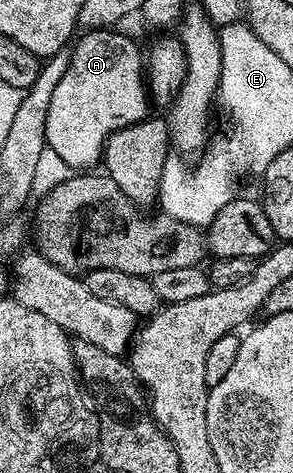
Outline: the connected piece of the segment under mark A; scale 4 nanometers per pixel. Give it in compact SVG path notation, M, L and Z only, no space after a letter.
M113 28L91 29L83 32L83 37L79 36L73 42L68 71L61 76L60 83L52 94L52 101L48 103L46 143L49 152L57 160L68 163L74 171L93 170L94 164L98 165L103 160L103 149L110 136L122 128L145 121L151 112L149 109L152 108L152 101L147 92L143 50L138 50L138 45L132 38L114 32L118 31Z

